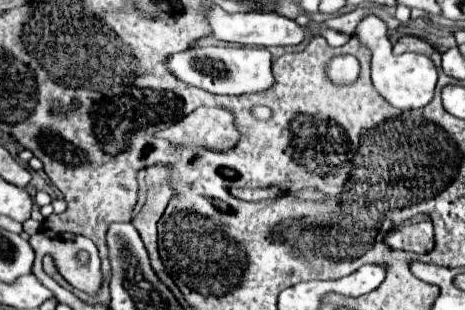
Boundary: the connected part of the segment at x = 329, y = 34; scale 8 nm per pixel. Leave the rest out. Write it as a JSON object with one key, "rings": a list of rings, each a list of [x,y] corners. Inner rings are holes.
{"rings":[[[322,29],[322,31],[320,31],[320,35],[322,35],[322,37],[326,37],[326,41],[328,41],[330,45],[334,45],[334,47],[348,43],[348,39],[350,39],[348,35],[338,33],[338,31],[332,31],[332,29]]]}

